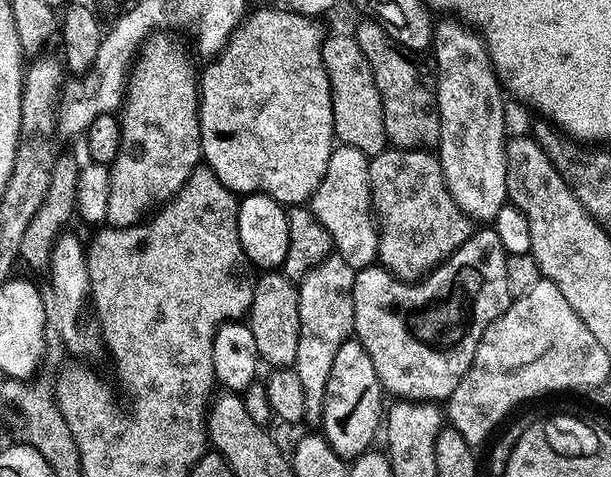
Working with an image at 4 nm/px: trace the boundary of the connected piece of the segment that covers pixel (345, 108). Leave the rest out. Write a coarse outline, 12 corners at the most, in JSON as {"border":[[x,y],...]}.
{"border":[[329,34],[337,140],[387,148],[381,96],[353,34]]}

